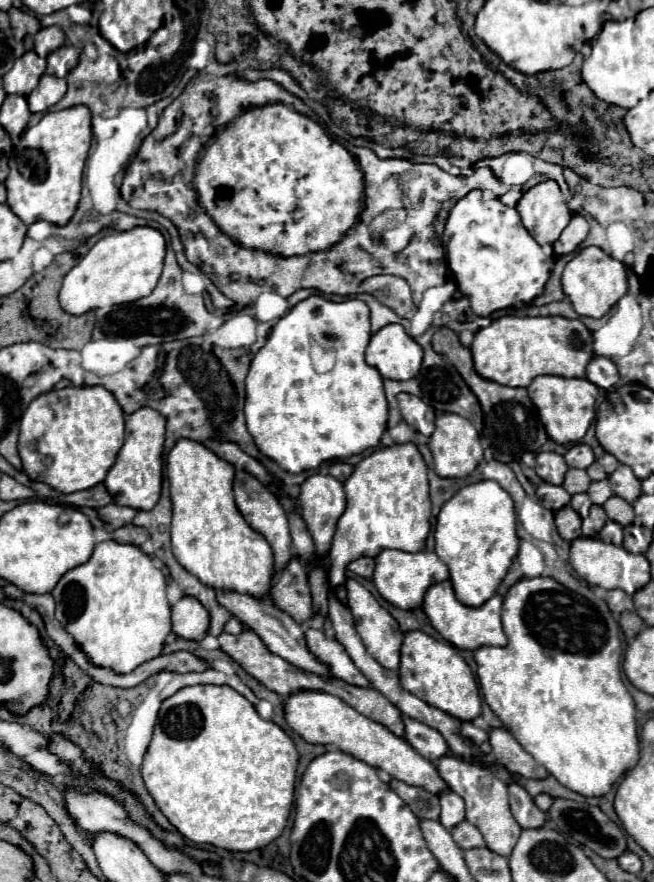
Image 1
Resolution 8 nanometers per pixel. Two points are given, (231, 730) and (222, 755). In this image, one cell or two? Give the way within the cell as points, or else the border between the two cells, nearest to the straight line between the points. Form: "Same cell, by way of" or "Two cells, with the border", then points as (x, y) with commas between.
Same cell, by way of (210, 750)

